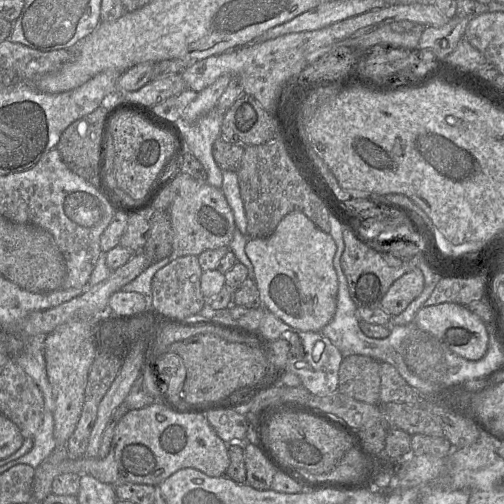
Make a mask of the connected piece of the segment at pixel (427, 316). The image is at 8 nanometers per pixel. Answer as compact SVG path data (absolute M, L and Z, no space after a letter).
M441 303L422 307L416 313L413 322L420 330L467 360L477 361L487 352L489 341L487 326L466 306L456 303Z

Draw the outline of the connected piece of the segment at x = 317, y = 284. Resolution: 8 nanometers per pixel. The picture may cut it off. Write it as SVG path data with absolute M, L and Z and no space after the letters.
M291 212L285 215L282 220L278 223L276 229L271 235L265 238L249 239L245 245L245 253L252 263L254 271L254 281L259 290L263 306L267 310L276 315L287 325L301 331L320 332L320 330L332 320L336 312L336 302L338 293L338 278L333 266L333 258L336 253L336 244L330 234L321 231L302 212Z

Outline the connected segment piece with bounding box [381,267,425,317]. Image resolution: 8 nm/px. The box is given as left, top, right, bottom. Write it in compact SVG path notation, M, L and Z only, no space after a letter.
M416 267L393 282L381 300L381 308L392 317L399 315L421 294L424 286L422 271Z

